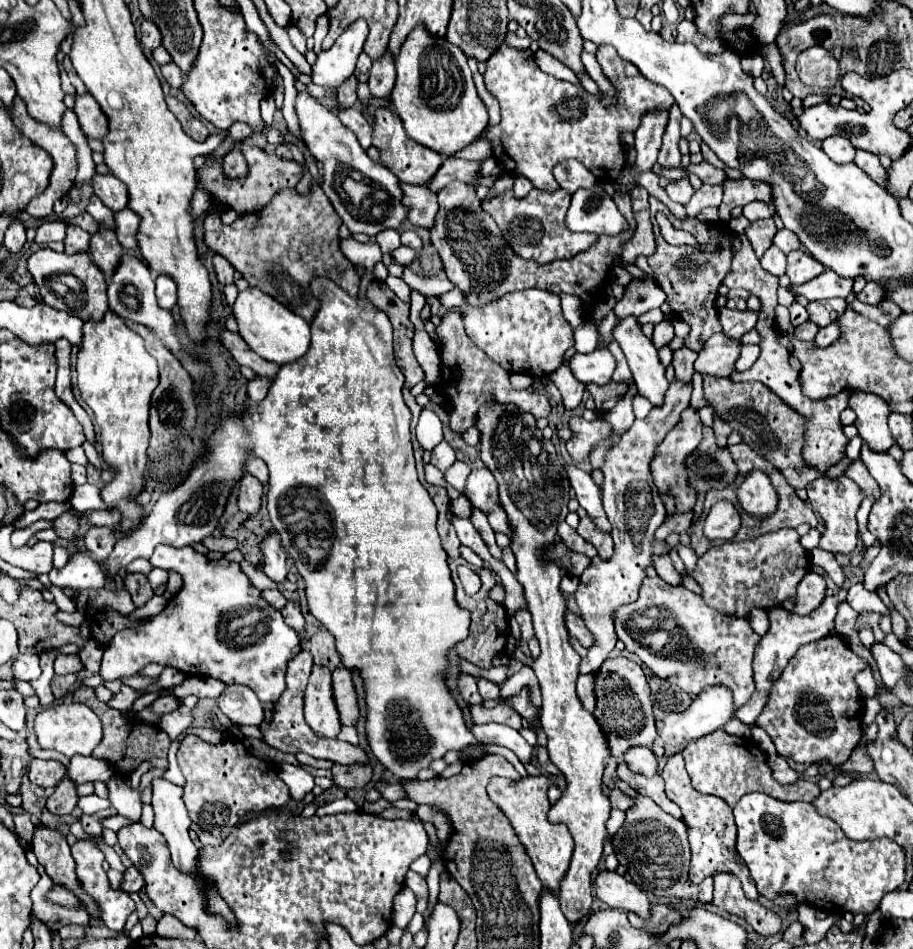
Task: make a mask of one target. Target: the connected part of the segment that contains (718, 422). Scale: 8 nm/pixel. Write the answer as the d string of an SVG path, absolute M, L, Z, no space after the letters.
M715 414L715 424L713 424L713 430L715 430L715 438L717 438L717 444L719 446L725 446L725 440L727 440L727 436L731 434L731 428L721 420L721 418L717 418L717 414Z

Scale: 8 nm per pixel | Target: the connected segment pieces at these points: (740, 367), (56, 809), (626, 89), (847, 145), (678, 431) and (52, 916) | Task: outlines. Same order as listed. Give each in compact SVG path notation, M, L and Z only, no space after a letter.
M758 345L743 346L740 357L735 363L736 370L742 372L749 369L757 360L759 354L760 348Z
M65 776L65 778L55 786L53 794L47 798L47 810L49 810L51 814L57 814L57 816L71 814L73 808L77 806L77 800L79 800L79 796L77 796L75 784L73 784L71 778Z
M503 44L495 50L493 58L489 58L489 62L487 62L487 70L485 70L483 78L485 78L485 86L487 86L489 94L495 96L501 106L501 122L497 126L487 126L481 134L481 138L491 142L493 156L499 160L501 168L507 174L511 174L511 176L525 174L525 178L529 178L535 188L549 190L549 192L559 188L553 178L553 168L559 162L569 160L569 158L577 158L579 162L583 162L603 182L613 182L613 178L619 176L619 172L625 166L625 150L619 142L619 134L625 130L635 132L641 122L641 116L645 116L647 112L653 112L653 110L665 110L667 100L671 104L671 98L665 92L665 88L643 78L641 72L637 70L637 66L633 66L631 62L625 62L611 46L601 46L597 50L597 60L605 62L605 76L615 76L615 88L619 92L615 102L611 102L607 98L603 102L599 102L595 96L591 96L583 88L577 88L571 82L563 82L563 80L557 80L557 78L541 72L531 50L519 52L515 48L509 48L507 44Z
M829 136L829 138L825 138L821 148L837 164L847 164L847 162L853 162L853 158L855 158L853 144L847 138L843 138L843 136Z
M687 408L681 414L681 420L677 422L677 426L657 446L655 458L651 462L653 482L659 488L659 492L669 492L669 494L673 494L677 498L677 514L687 512L687 510L691 510L695 506L695 490L691 490L687 486L687 474L685 474L683 462L685 462L685 456L691 454L697 448L699 442L701 442L701 420L699 420L699 414L697 414L695 408Z
M27 848L26 857L29 858L29 862L39 870L39 876L41 876L39 884L31 890L33 914L35 914L37 918L41 918L41 920L43 920L47 926L51 926L53 930L57 930L57 928L61 928L61 926L65 926L65 924L69 924L69 922L75 922L75 924L79 924L79 926L87 926L87 924L89 924L89 914L87 914L85 910L73 912L73 910L69 910L69 908L63 908L63 906L55 906L55 904L51 904L51 902L45 902L43 896L45 896L45 892L49 892L49 890L53 888L53 880L45 874L43 866L37 862L37 858L35 858L35 854L33 854L31 848Z

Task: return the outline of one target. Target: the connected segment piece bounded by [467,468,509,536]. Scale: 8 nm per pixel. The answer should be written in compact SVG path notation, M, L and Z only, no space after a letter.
M477 468L469 474L467 498L475 508L487 514L495 532L509 536L509 518L505 518L505 510L501 510L501 504L497 504L497 482L487 468Z

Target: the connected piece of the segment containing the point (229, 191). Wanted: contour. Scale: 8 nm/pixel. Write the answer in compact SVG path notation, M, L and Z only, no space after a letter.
M235 142L233 148L239 148L241 154L245 156L247 166L249 166L247 176L243 176L243 178L229 178L223 172L223 158L225 156L207 160L205 166L197 168L197 188L205 190L211 196L211 204L217 206L219 210L235 210L237 214L261 210L261 206L265 206L273 194L277 194L281 188L297 186L297 182L305 174L303 166L299 162L285 160L285 158L279 158L275 154L267 154L265 150L261 150L257 146L249 146L245 142Z

